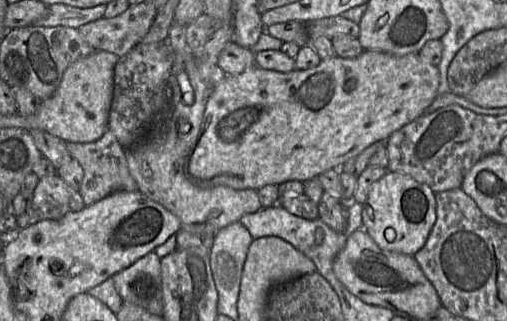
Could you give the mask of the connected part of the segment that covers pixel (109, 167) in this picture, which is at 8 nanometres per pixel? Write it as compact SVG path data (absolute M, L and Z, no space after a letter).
M107 129L103 136L89 143L66 142L72 158L82 166L84 177L78 190L86 206L91 205L115 192L137 191L137 183L128 169L127 149L119 144L114 134Z

